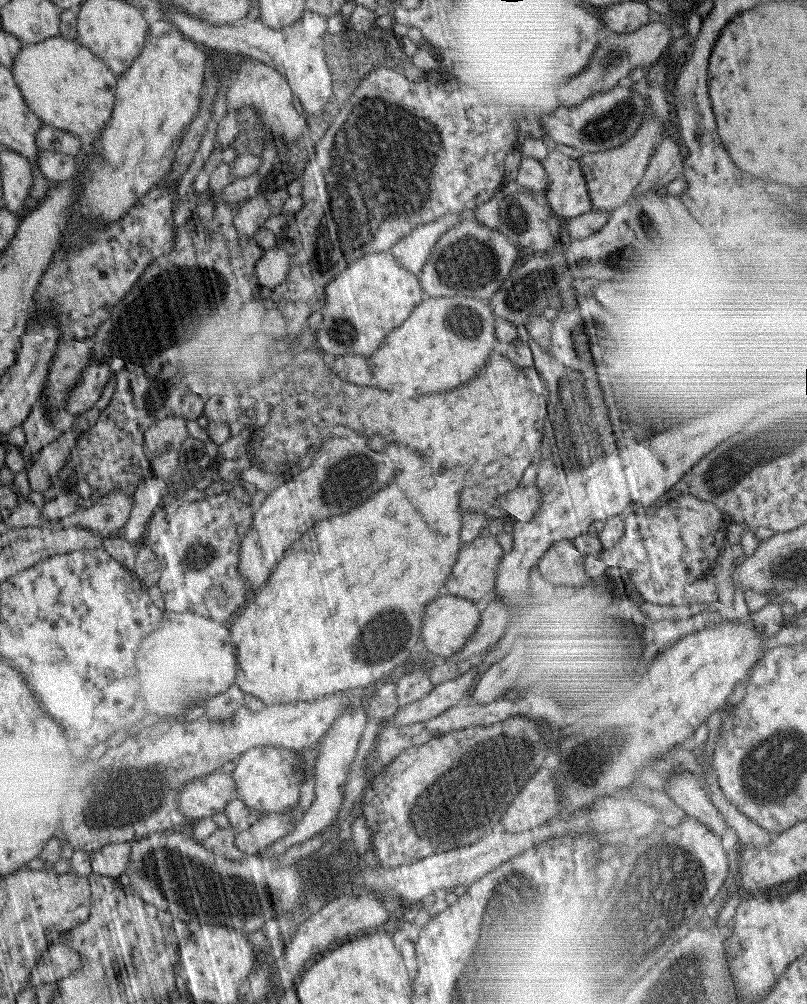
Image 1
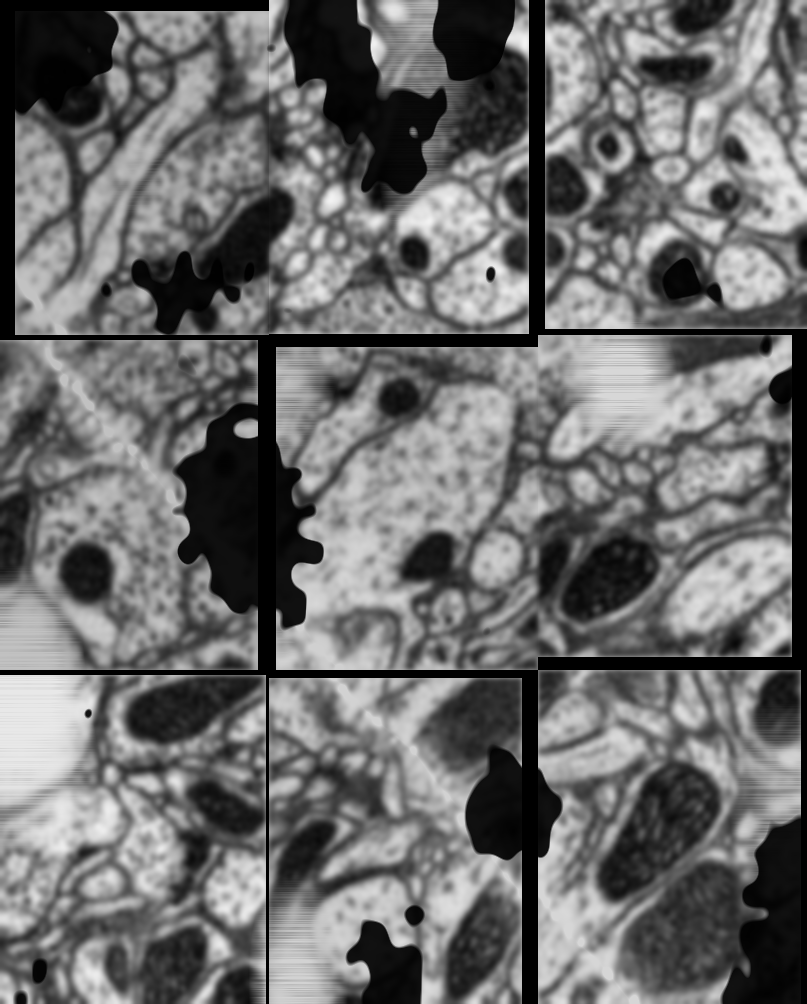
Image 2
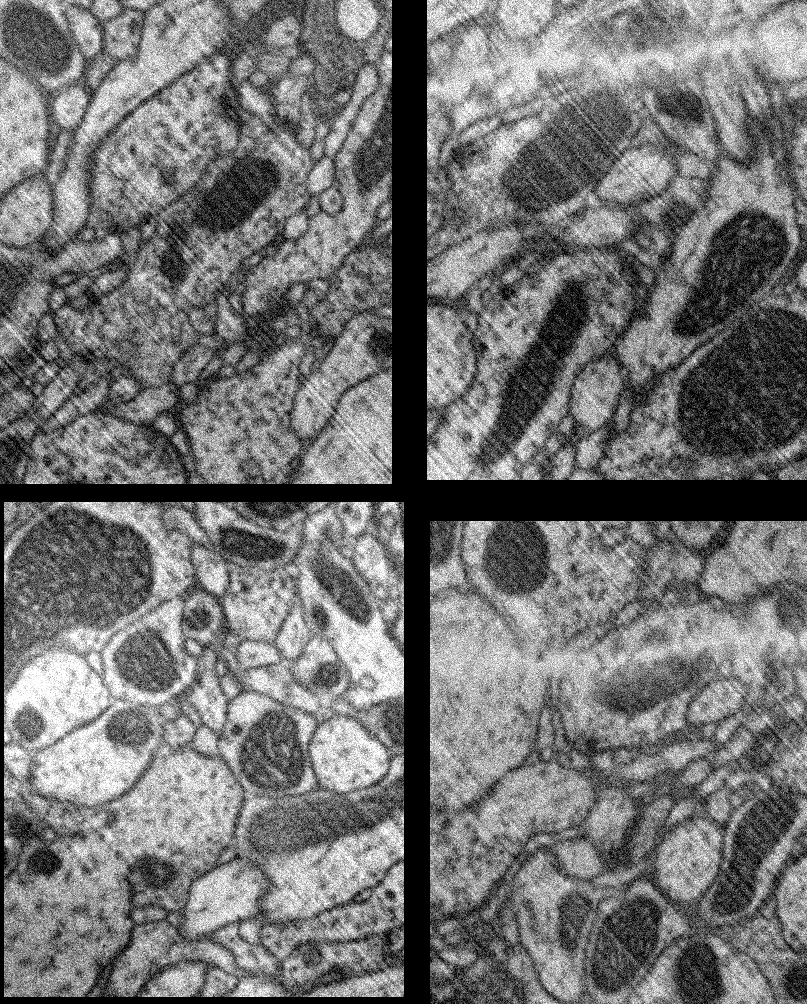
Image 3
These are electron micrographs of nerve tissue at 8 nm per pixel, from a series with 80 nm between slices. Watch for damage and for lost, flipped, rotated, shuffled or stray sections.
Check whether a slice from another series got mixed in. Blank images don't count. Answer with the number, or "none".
none

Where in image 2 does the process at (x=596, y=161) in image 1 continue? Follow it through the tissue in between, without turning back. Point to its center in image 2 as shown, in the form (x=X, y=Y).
(x=756, y=38)

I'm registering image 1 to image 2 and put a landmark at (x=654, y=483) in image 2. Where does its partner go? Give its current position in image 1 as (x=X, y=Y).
(x=602, y=554)

